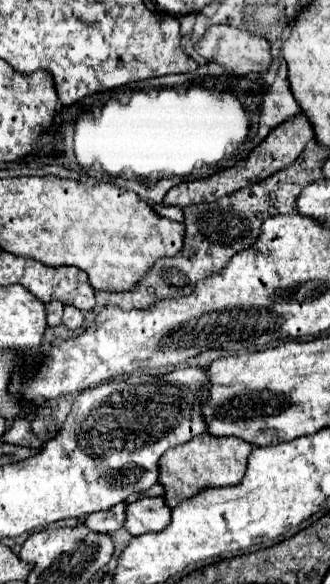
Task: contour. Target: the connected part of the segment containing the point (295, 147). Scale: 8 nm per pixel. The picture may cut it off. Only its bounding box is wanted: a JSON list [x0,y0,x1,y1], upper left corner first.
[164,114,314,206]

